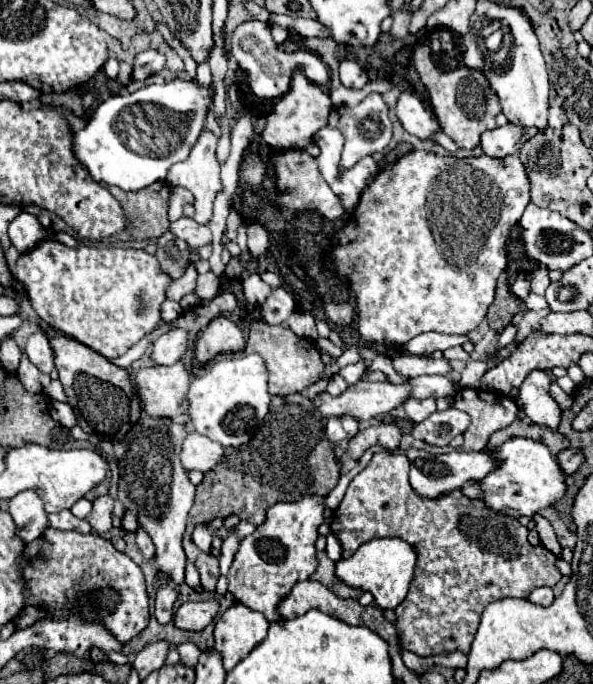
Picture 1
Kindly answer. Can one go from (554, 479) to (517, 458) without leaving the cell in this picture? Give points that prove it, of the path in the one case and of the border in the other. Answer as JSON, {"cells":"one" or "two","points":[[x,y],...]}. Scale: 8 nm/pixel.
{"cells":"one","points":[[535,463]]}

